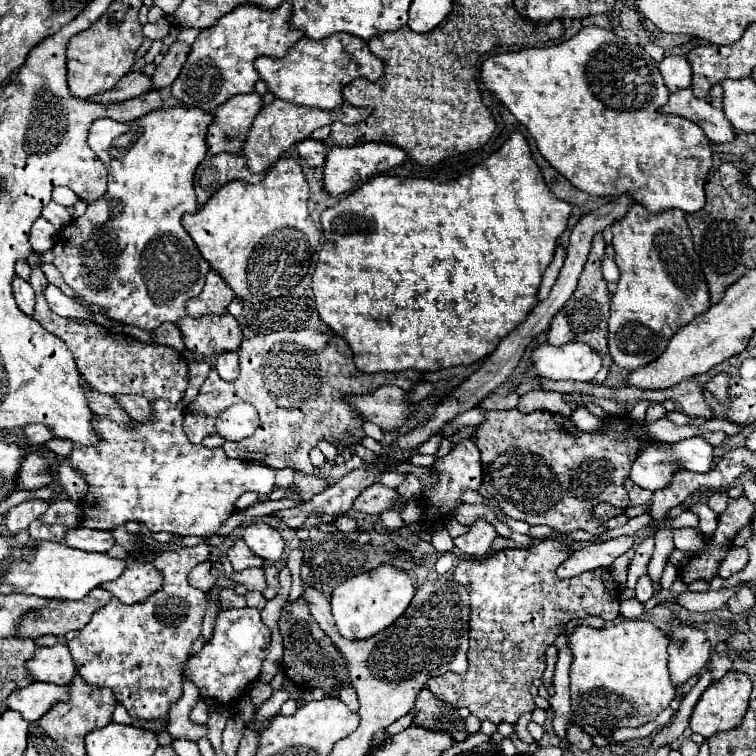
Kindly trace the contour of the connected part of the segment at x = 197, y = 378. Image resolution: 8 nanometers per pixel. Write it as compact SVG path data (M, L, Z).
M205 361L189 363L189 381L191 381L191 385L189 385L189 389L187 389L185 397L183 397L185 405L189 405L189 403L195 401L195 397L197 397L199 389L207 378L210 369L210 364Z

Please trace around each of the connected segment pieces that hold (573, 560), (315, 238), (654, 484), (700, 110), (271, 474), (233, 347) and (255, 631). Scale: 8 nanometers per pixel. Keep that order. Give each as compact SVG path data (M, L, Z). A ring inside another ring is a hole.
M617 537L611 541L591 543L583 549L577 549L569 555L567 561L563 561L561 567L557 567L557 577L569 579L569 577L581 575L581 573L591 571L591 569L609 567L619 555L627 553L633 543L635 543L633 537Z
M285 157L285 159L279 159L279 161L267 171L265 181L261 181L261 183L257 183L257 185L251 185L251 183L245 183L245 181L231 181L231 183L227 183L225 187L221 187L197 213L185 213L185 215L183 215L183 227L185 227L185 231L191 235L191 239L195 241L197 249L201 251L201 255L209 261L211 269L215 269L215 271L225 279L225 283L235 291L235 295L237 295L241 301L261 303L261 301L265 301L265 299L277 299L277 297L283 297L283 295L291 295L289 291L295 289L295 287L301 283L301 279L303 279L303 277L309 273L309 269L311 269L311 263L309 263L309 261L313 259L313 255L315 255L315 251L317 251L317 247L319 247L319 237L321 237L321 235L319 235L317 227L313 225L313 221L311 221L311 217L309 217L307 199L309 199L309 185L307 185L307 181L305 181L305 177L303 177L303 171L301 171L299 163L297 163L295 159L291 159L291 157Z
M691 437L691 439L683 439L679 443L645 443L645 447L639 451L633 467L631 467L631 481L637 483L643 489L649 491L659 491L665 489L665 485L669 483L669 479L673 479L675 471L679 469L687 469L687 471L709 471L711 469L711 461L713 461L713 447L701 439L701 437Z
M713 85L705 99L697 99L691 89L681 89L671 93L667 105L663 105L661 113L681 115L693 123L697 123L705 135L715 143L725 143L735 137L731 123L727 123L721 109L723 91L719 85Z
M153 401L153 421L135 423L133 429L115 425L109 419L97 417L93 427L101 435L101 443L83 447L73 445L71 463L77 471L83 473L83 479L89 485L87 497L81 503L81 527L93 529L115 529L127 521L143 521L149 531L169 531L177 535L197 535L211 537L235 511L235 501L245 491L257 491L259 495L269 495L275 485L275 469L249 463L241 459L229 459L221 447L209 449L205 445L193 445L183 431L183 407L169 401Z
M205 315L205 317L183 317L177 327L183 333L187 349L197 355L213 357L227 351L239 351L245 335L233 315Z
M225 609L217 617L213 639L203 645L199 655L185 663L185 677L189 677L199 687L201 697L213 697L223 705L235 705L247 693L247 685L259 677L269 643L271 631L261 621L257 609Z

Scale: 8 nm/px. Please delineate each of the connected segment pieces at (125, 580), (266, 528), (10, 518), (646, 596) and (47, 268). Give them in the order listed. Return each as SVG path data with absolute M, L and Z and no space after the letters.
M133 555L125 559L129 567L125 567L125 575L113 583L103 583L101 589L109 589L119 601L131 605L145 601L153 591L161 587L161 573L147 561L139 561Z
M255 521L245 527L243 541L251 547L251 551L265 561L279 561L283 555L283 537L277 529L263 521Z
M25 501L17 507L11 507L5 515L5 527L9 533L19 533L23 529L29 527L31 521L35 521L39 515L43 515L47 511L49 503L47 501Z
M641 575L635 587L635 597L639 601L649 601L653 597L653 585L651 585L651 577L649 575Z
M41 265L41 271L45 273L45 277L49 279L49 283L53 283L53 285L57 285L59 289L68 297L78 298L80 300L81 297L76 295L73 289L69 288L68 285L61 279L61 273L57 271L57 267L55 265Z

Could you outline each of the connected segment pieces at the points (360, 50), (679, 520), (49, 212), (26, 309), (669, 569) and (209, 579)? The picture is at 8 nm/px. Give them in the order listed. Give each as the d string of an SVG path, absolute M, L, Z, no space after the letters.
M337 33L321 41L303 37L289 49L289 53L283 59L257 57L255 69L277 99L293 105L329 111L343 103L341 89L353 79L365 77L369 81L377 81L383 75L383 61L369 51L367 41L357 39L355 35Z
M687 511L687 513L679 515L679 517L669 519L669 523L671 523L671 527L697 527L699 519L691 511Z
M51 201L51 203L47 203L47 205L43 207L41 217L45 217L45 219L47 219L49 223L53 223L57 229L63 229L65 225L71 223L71 213L69 213L69 209L63 207L63 205L59 205L59 203L55 203L55 201Z
M19 275L13 277L13 295L15 295L15 301L19 305L19 309L27 315L33 313L33 307L35 307L35 293L33 293L33 287L29 281L21 279Z
M668 561L665 565L661 578L661 586L663 589L670 589L674 581L678 577L678 569Z
M203 561L195 565L189 573L189 583L201 591L209 591L217 581L217 567L213 561Z

